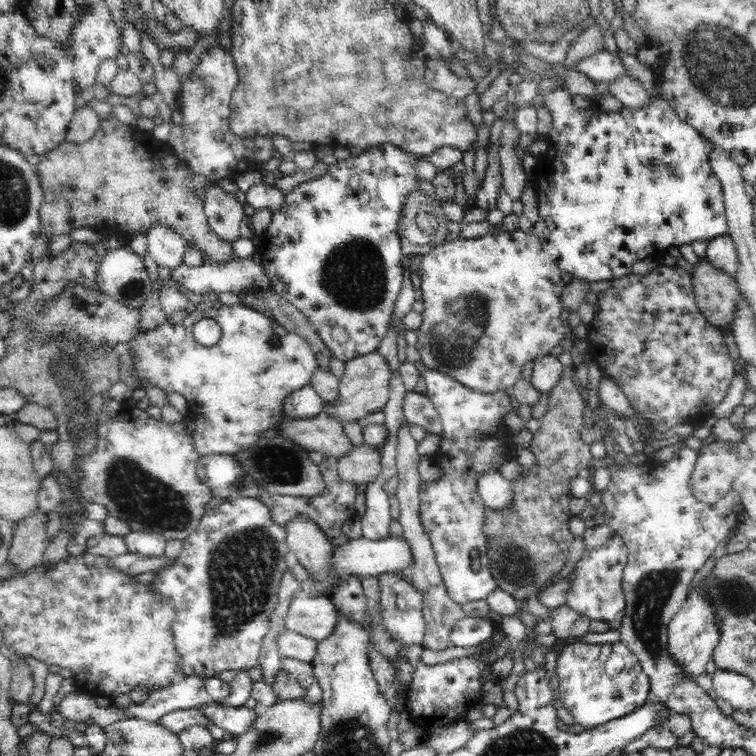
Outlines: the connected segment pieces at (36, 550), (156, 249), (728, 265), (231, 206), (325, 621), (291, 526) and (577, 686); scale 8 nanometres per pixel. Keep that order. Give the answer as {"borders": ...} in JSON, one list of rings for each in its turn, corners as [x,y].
{"borders":[[[[36,509],[13,529],[8,562],[17,566],[17,574],[14,575],[27,575],[28,571],[34,571],[43,562],[46,548],[52,540],[46,535],[46,522],[48,513]]],[[[156,223],[147,232],[147,250],[154,261],[162,268],[176,270],[184,264],[183,257],[187,242],[168,225]]],[[[727,232],[709,241],[705,258],[711,266],[722,270],[725,274],[733,277],[737,274],[739,258],[730,233]]],[[[207,182],[207,191],[203,194],[204,206],[210,228],[229,243],[240,237],[240,225],[248,221],[242,204],[236,195],[224,191],[215,182]]],[[[296,590],[286,615],[285,628],[320,642],[332,634],[337,623],[337,607],[327,596]]],[[[298,514],[285,524],[289,552],[297,556],[298,562],[311,576],[324,569],[332,560],[334,546],[330,543],[317,522]]],[[[574,641],[573,643],[568,643],[567,645],[562,646],[562,648],[558,651],[556,649],[556,673],[558,675],[558,682],[559,682],[559,694],[561,697],[561,700],[565,706],[565,708],[570,711],[570,714],[572,714],[574,718],[575,724],[579,724],[579,726],[582,726],[582,728],[585,729],[591,729],[596,728],[597,726],[600,726],[602,724],[609,723],[612,719],[618,719],[620,717],[623,717],[624,715],[630,715],[634,711],[637,710],[637,708],[640,708],[648,698],[652,695],[651,692],[651,684],[650,679],[648,678],[648,675],[646,672],[644,672],[644,669],[641,667],[641,664],[637,660],[637,656],[633,654],[633,652],[621,641],[618,641],[617,643],[612,644],[592,644],[586,641]]]]}

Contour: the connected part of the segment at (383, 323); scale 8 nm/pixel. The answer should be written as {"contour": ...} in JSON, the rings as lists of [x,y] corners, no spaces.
{"contour":[[[379,144],[375,147],[365,149],[359,155],[351,155],[345,160],[339,159],[336,163],[330,164],[328,172],[320,178],[304,181],[297,184],[293,189],[285,194],[285,199],[278,212],[273,213],[271,223],[268,228],[263,230],[263,234],[256,239],[256,253],[262,258],[261,265],[265,274],[271,281],[271,289],[274,290],[284,301],[292,304],[303,312],[306,319],[312,324],[321,340],[332,351],[332,356],[347,362],[359,356],[364,356],[369,352],[375,351],[380,346],[382,338],[389,330],[389,322],[394,311],[395,302],[402,289],[403,276],[405,270],[402,266],[402,241],[398,234],[398,224],[402,216],[402,208],[406,202],[406,196],[414,190],[418,190],[418,184],[422,179],[416,173],[416,162],[420,162],[420,155],[410,155],[404,150],[390,144]]]}

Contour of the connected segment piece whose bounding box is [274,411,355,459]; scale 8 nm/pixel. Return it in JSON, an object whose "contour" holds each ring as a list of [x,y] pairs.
{"contour":[[[324,411],[314,418],[294,419],[285,415],[278,426],[274,426],[276,428],[279,428],[280,437],[298,443],[308,452],[322,452],[326,457],[339,459],[355,447],[344,433],[342,423]]]}

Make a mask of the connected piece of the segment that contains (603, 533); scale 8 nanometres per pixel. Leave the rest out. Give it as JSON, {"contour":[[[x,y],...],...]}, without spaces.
{"contour":[[[597,524],[584,531],[585,549],[568,575],[568,592],[565,603],[576,614],[592,620],[604,620],[609,628],[618,631],[625,613],[626,601],[622,588],[622,572],[627,562],[628,551],[619,535],[608,524]]]}

